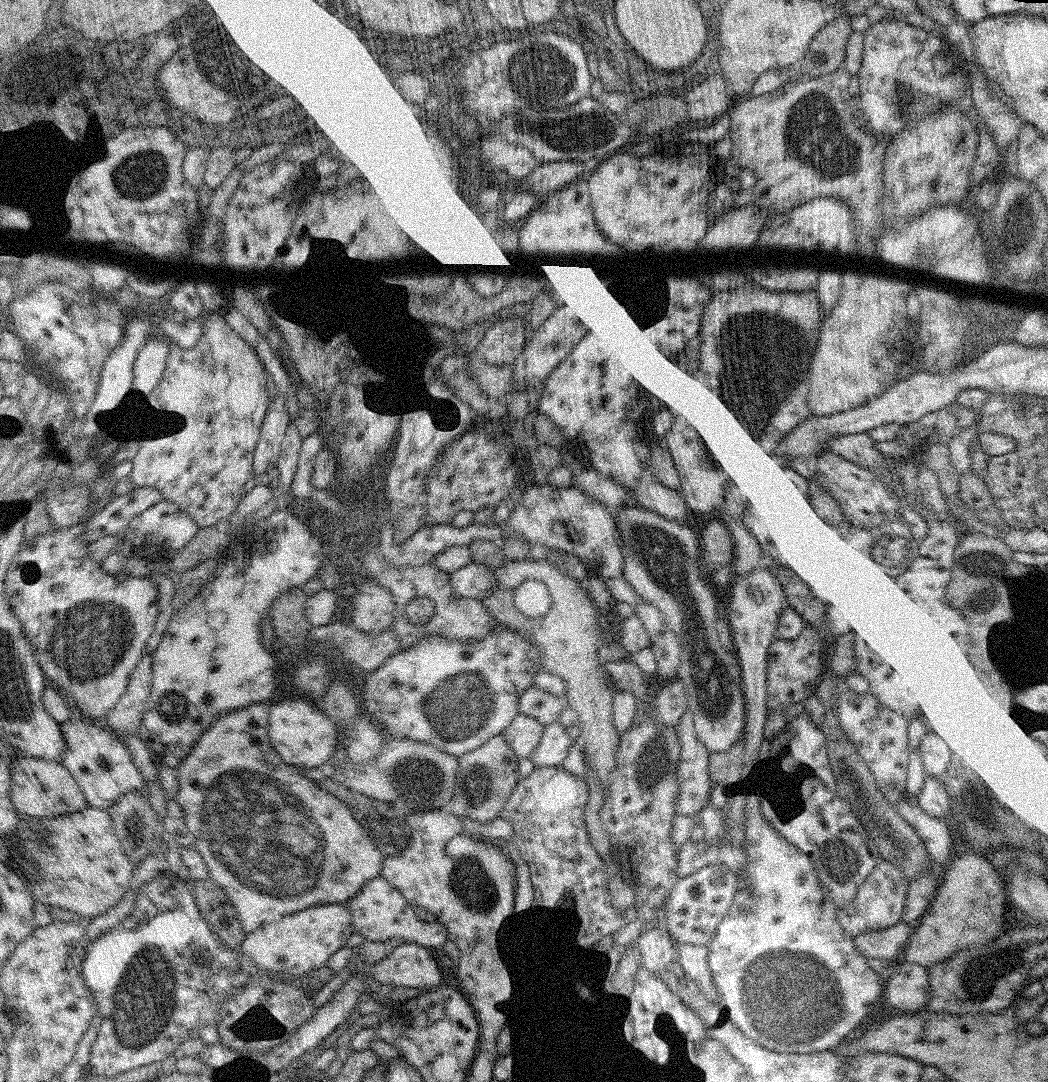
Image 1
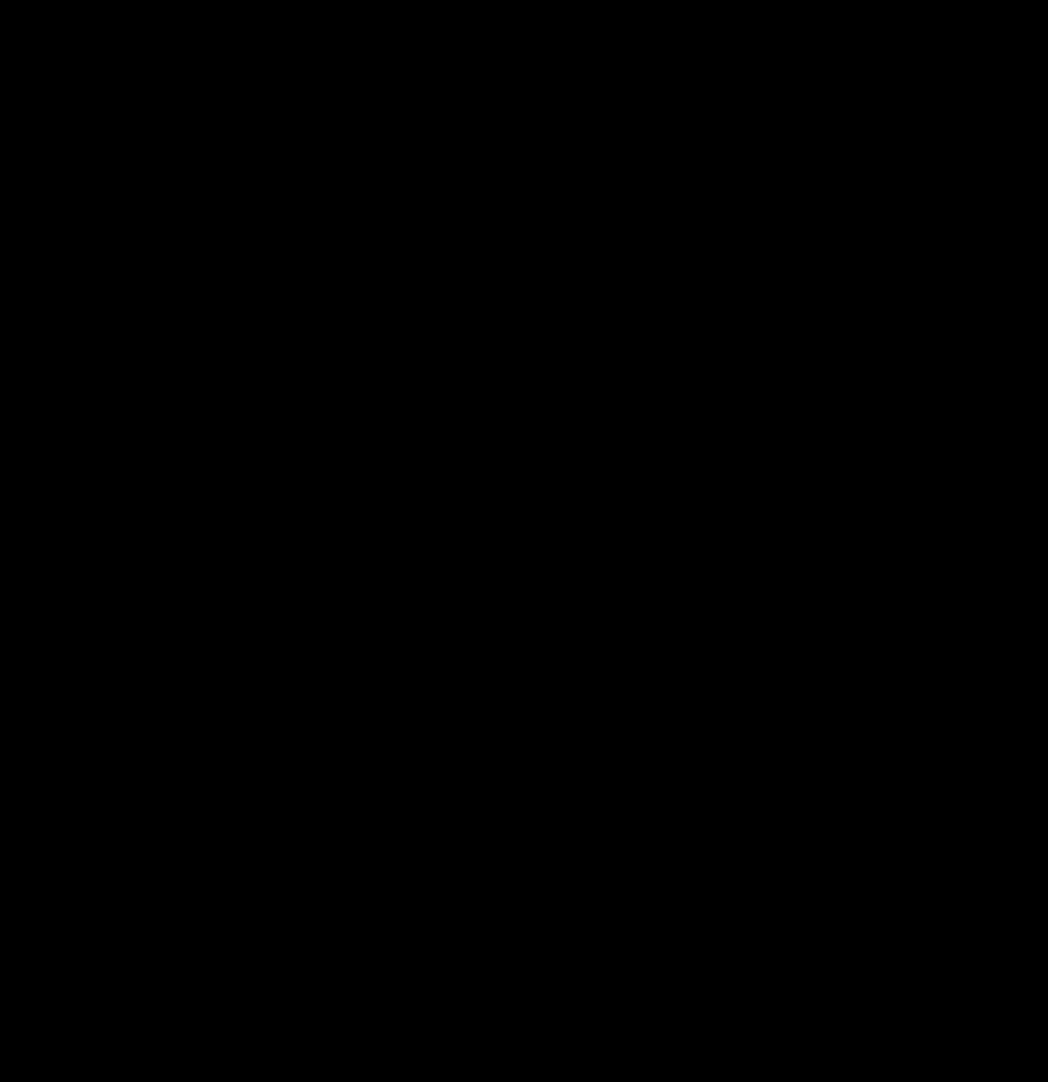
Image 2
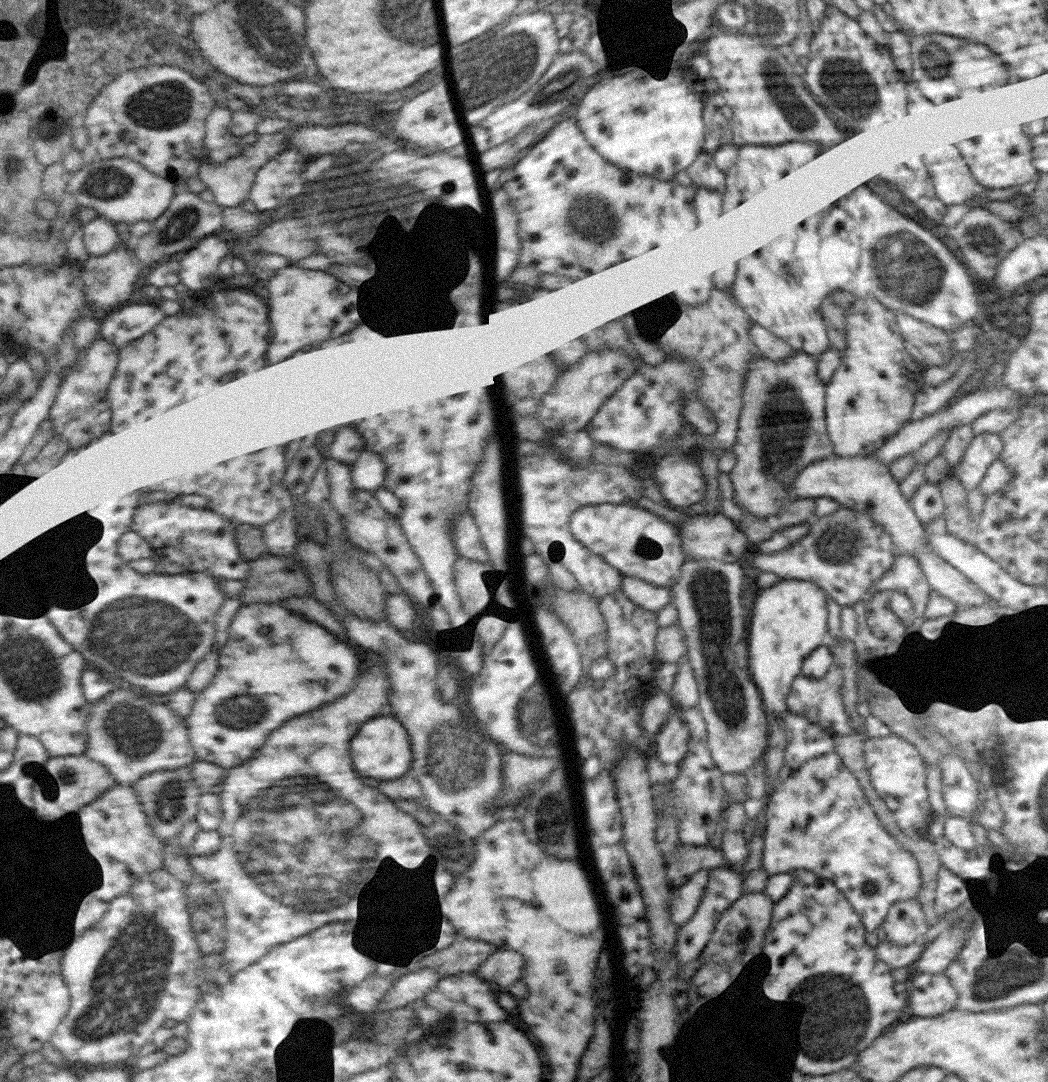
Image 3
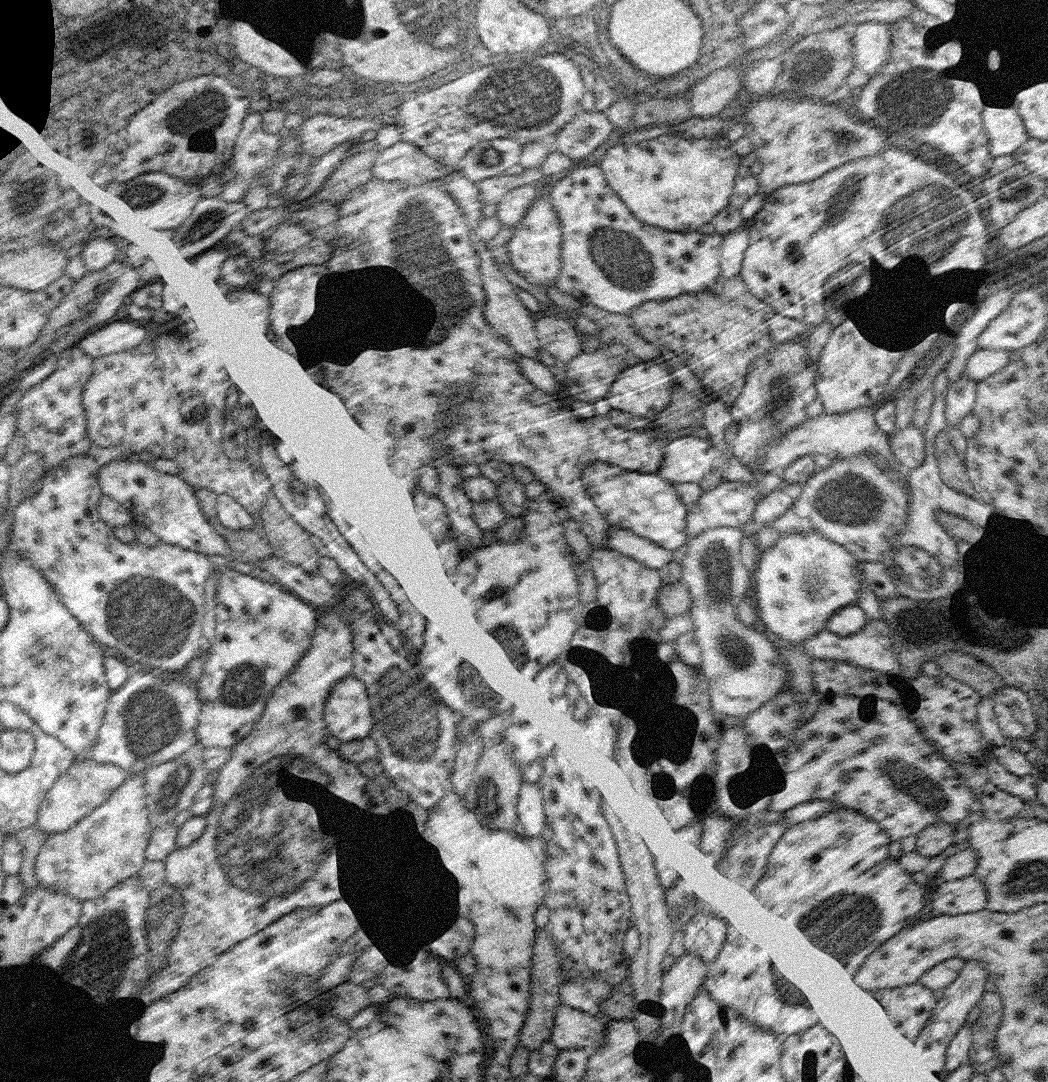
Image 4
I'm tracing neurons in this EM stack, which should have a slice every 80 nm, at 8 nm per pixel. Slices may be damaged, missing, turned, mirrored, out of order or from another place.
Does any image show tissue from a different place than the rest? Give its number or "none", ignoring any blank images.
none

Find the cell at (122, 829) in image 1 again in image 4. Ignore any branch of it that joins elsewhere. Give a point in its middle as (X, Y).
(173, 785)

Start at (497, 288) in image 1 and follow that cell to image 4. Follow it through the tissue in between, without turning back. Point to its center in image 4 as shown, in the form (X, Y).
(534, 251)

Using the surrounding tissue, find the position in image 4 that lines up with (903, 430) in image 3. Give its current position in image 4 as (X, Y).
(885, 385)

